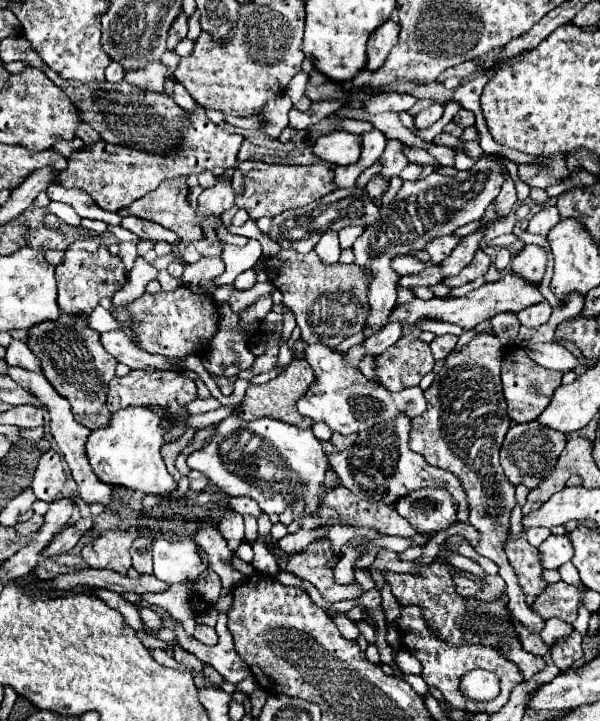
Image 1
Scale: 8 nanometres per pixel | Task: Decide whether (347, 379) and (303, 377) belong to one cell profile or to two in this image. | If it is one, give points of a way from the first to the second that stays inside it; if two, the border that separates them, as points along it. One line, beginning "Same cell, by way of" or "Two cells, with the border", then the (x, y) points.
Two cells, with the border (304, 357), (314, 371), (315, 382), (297, 401), (296, 406), (298, 412), (302, 416), (311, 418), (313, 423)

